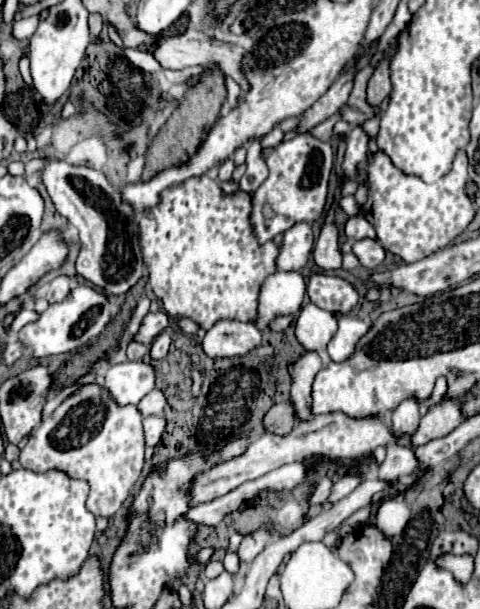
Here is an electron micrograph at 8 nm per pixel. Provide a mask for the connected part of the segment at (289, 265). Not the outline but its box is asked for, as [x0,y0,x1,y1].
[278,221,314,271]

